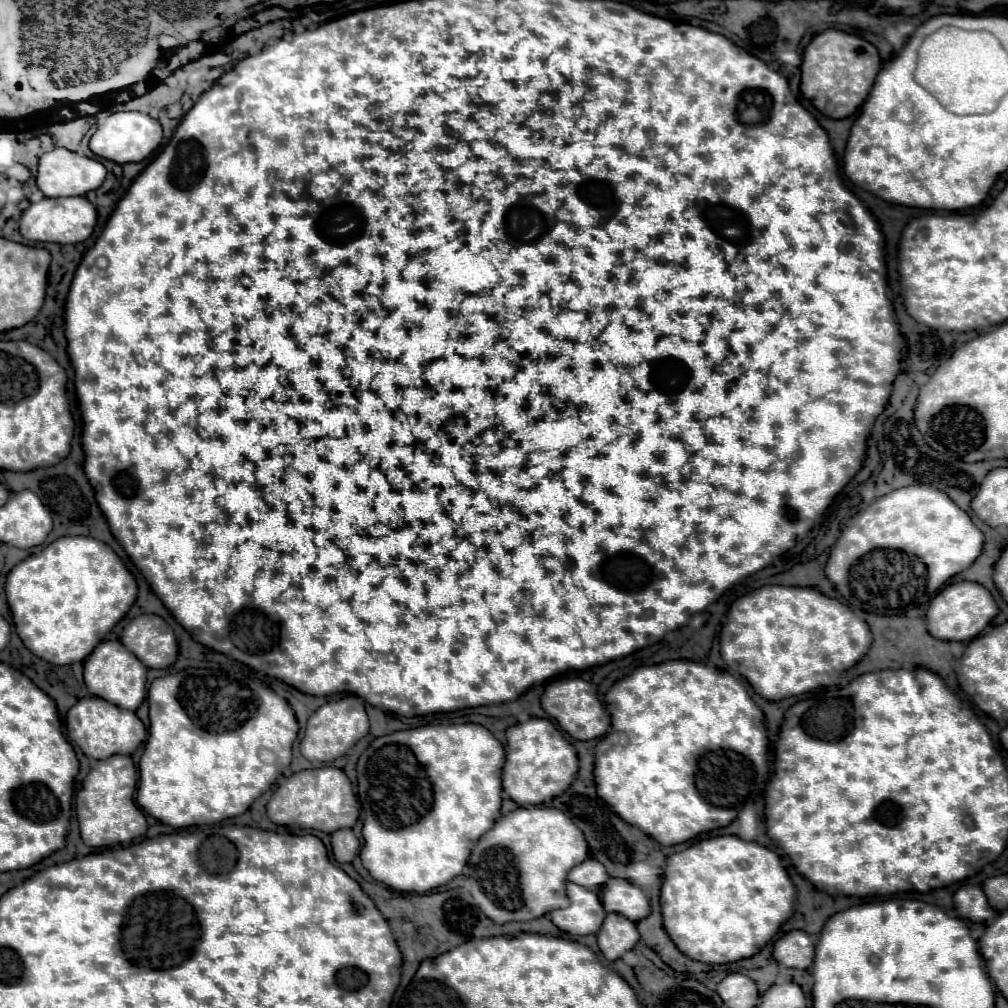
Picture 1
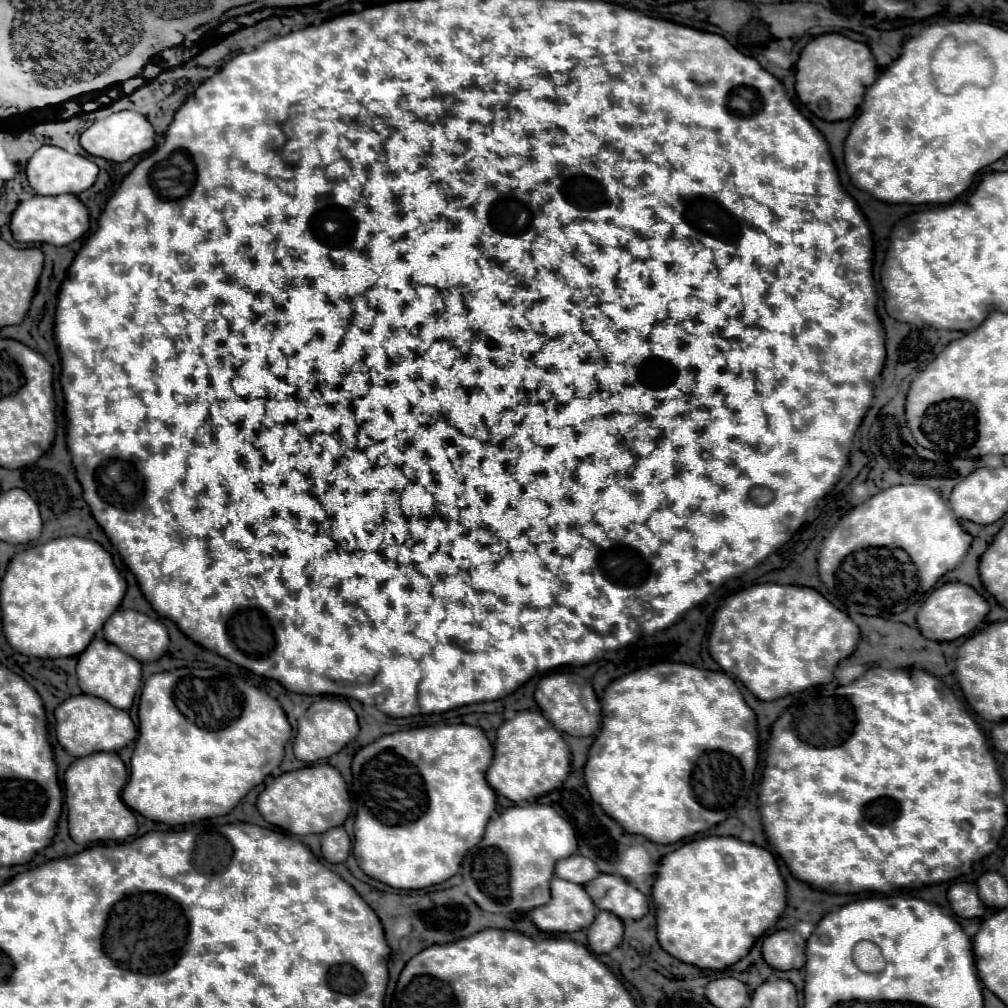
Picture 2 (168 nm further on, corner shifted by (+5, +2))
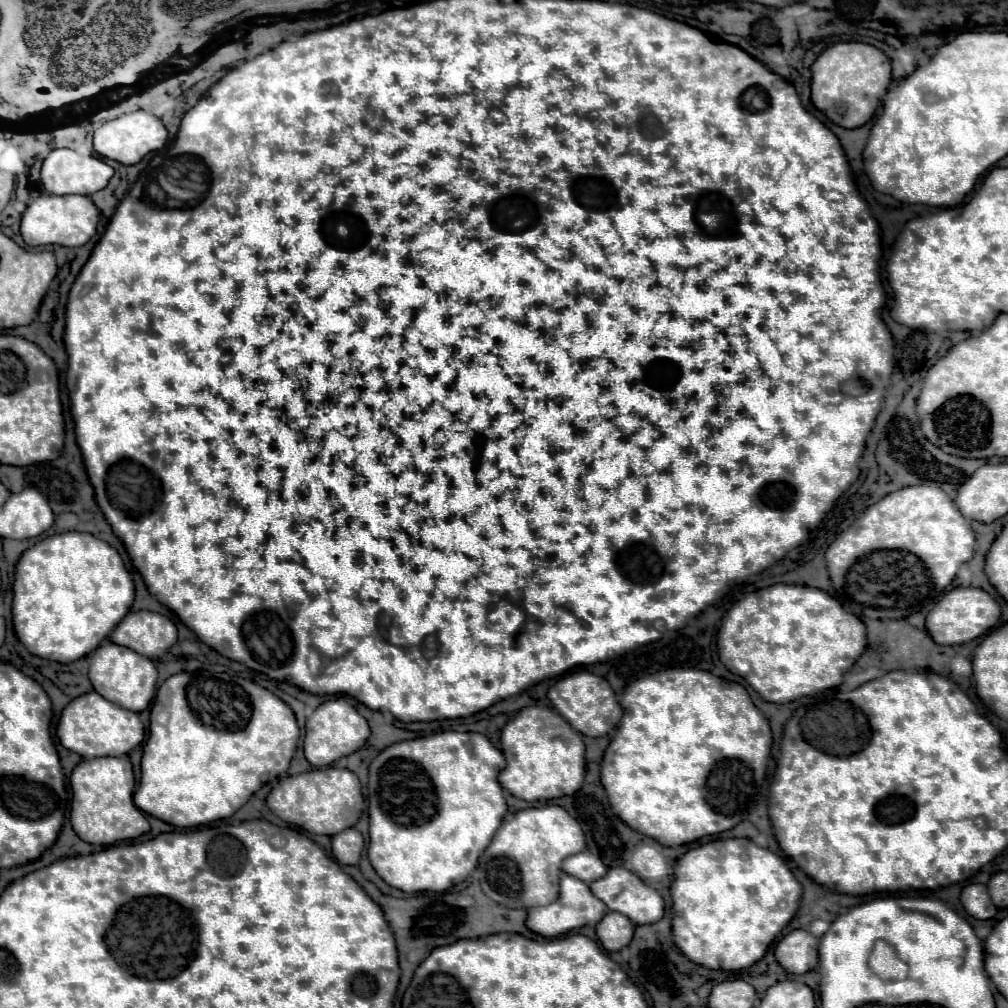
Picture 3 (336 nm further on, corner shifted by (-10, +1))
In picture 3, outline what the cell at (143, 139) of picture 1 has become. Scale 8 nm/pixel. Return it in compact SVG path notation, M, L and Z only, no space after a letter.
M134 111L134 113L122 115L118 119L104 123L102 127L98 127L94 131L94 149L98 155L102 155L106 159L114 159L122 165L134 165L146 153L162 149L166 145L166 139L168 139L168 131L158 117L154 117L146 111Z

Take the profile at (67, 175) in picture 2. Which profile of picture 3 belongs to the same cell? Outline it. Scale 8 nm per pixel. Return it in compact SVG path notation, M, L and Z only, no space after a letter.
M54 149L42 163L42 185L52 195L92 195L108 185L114 169L100 157L84 157L72 149Z

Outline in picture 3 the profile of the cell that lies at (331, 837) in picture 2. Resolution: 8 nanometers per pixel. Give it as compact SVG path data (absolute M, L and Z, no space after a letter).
M354 827L332 837L332 855L342 865L358 865L364 849L364 837Z

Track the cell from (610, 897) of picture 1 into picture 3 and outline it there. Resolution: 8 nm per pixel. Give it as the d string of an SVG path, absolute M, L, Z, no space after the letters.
M612 867L602 879L592 881L590 889L610 911L626 915L636 925L656 923L664 915L664 899L660 893L624 867Z

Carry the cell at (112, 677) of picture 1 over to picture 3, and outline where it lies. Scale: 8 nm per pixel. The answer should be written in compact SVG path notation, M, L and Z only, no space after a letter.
M106 641L88 658L90 659L88 669L90 683L94 685L94 691L100 693L104 699L108 699L108 701L112 701L124 709L136 711L136 713L144 711L152 704L156 695L158 673L156 673L154 663L148 657L138 655L136 651L132 651L128 647Z

